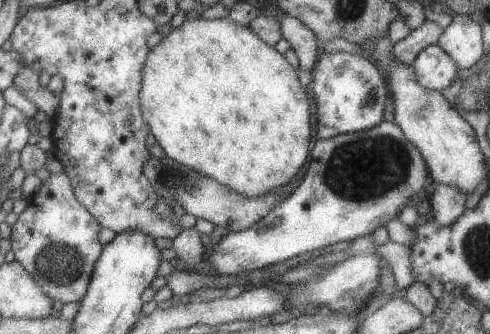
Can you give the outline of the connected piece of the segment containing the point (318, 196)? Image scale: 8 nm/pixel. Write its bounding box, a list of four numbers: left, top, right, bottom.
[209,120,430,278]

